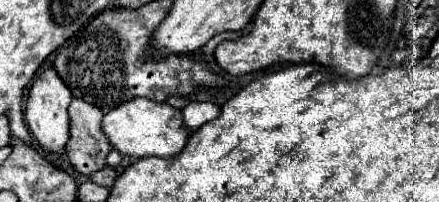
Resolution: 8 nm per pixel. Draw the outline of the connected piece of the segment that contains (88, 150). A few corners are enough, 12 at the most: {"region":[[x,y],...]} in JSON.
{"region":[[72,99],[66,159],[90,175],[106,167],[102,111]]}

